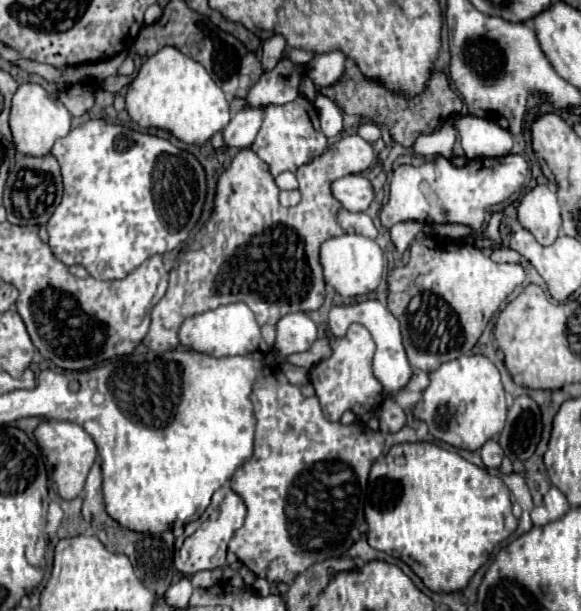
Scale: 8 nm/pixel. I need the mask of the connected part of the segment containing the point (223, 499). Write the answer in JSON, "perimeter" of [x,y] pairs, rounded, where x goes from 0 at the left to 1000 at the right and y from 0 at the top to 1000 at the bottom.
{"perimeter":[[[392,792],[375,799],[365,812],[361,828],[351,835],[351,841],[337,854],[327,854],[317,864],[317,877],[303,884],[299,926],[320,943],[330,943],[341,933],[386,930],[389,926],[389,894],[399,874],[420,858],[420,845],[423,845],[423,828],[417,815]]]}

